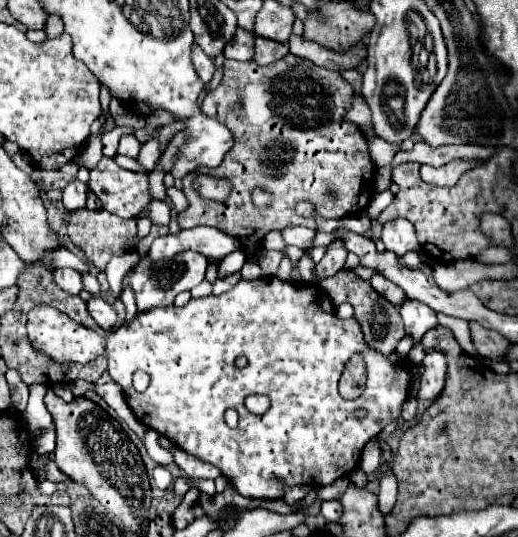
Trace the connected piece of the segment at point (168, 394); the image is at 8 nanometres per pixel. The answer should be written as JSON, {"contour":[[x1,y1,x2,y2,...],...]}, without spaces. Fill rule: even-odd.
{"contour":[[265,277,265,279,257,279,257,281,243,281,243,279,241,279,233,289,229,289,227,293,223,293,223,295,219,295,219,297,209,295,209,297,203,297,203,299,191,299,185,307,175,307,175,305,171,305,171,307,161,307,161,309,151,309,151,311,147,311,147,313,139,313,139,315,133,319,133,323,131,323,129,327,123,325,123,327,119,327,119,329,113,329,113,331,109,331,109,337,103,337,103,335,99,335,97,331,87,329,87,327,75,323,73,319,69,319,69,315,57,311,57,309,51,307,51,305,35,305,35,307,31,309,31,313,29,313,27,331,29,331,29,341,31,341,31,345,33,345,39,353,51,357,55,363,61,363,61,365,63,365,63,363,89,363,89,361,95,361,95,357,99,357,99,355,107,355,107,357,109,357,109,375,113,377,113,381,115,381,117,385,121,385,123,395,125,395,125,401,129,403,129,407,131,407,131,411,135,413,135,417,137,417,141,423,145,421,145,427,155,429,157,433,165,435,169,441,173,441,179,449,187,451,189,455,195,455,195,457,199,457,201,461,207,461,207,463,219,467,221,473,233,483,233,487,235,487,243,497,257,497,257,499,279,499,279,497,283,497,283,485,273,485,273,477,275,477,275,479,281,479,281,481,283,481,285,485,289,485,289,487,293,487,293,485,321,487,321,485,331,485,333,481,337,481,337,479,349,475,349,473,355,471,355,467,359,465,363,445,365,445,371,437,375,437,377,433,381,433,381,429,383,429,387,423,391,423,393,419,399,417,401,405,403,405,403,401,405,401,407,395,409,395,409,369,407,369,405,365,393,367,391,361,389,361,389,357,383,357,381,353,369,349,369,347,365,345,365,341,363,341,361,327,359,327,359,323,357,323,355,319,341,321,341,319,335,317,335,307,333,307,333,303,331,303,331,299,327,297,327,293,323,293,323,291,321,291,319,287,315,287,315,285,301,285,301,287,297,287,297,285,291,285,289,281,281,281,281,279,277,279,277,277],[353,353,361,353,361,355,363,355,363,361,365,361,365,367,367,367,367,385,365,385,365,391,363,391,357,399,345,401,341,395,337,395,337,383,339,383,341,373,343,373,343,369,345,369,345,365,347,365,347,361,351,359],[239,355,245,355,245,357,249,359,249,365,245,365,245,367,239,369,239,367,235,365,235,359,237,359],[139,369,145,371,145,373,149,373,149,377,151,377,151,383,149,383,149,387,147,387,145,393,137,393,137,391,133,389,133,385,131,385,131,377,133,377,133,373,139,371],[255,393,267,395,267,397,271,399,271,407,267,409,265,415,249,413,247,407,245,407,245,397,247,397,247,395,255,395],[359,407,367,409,367,417,365,417,365,419,355,419,355,417,353,417,353,411,359,409],[227,409,235,409,235,411,239,413,239,425,237,425,237,429,229,429,229,427,225,425,223,413,225,413]]}

